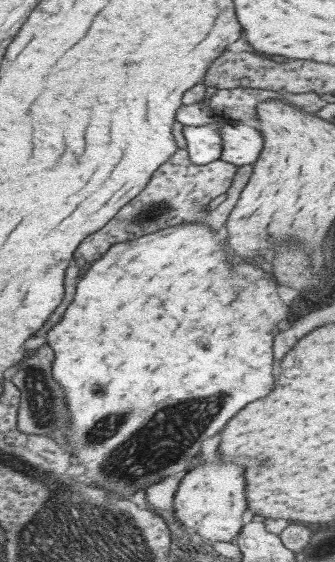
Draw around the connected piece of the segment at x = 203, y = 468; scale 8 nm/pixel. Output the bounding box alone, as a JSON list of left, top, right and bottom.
[172,459,247,546]

